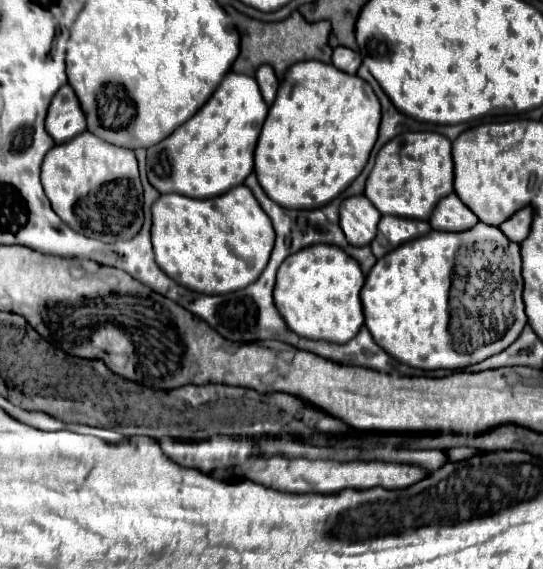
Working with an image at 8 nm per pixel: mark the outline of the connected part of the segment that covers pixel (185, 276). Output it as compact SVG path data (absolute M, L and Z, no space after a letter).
M238 185L228 193L212 199L192 199L178 193L160 195L152 205L152 245L158 267L186 289L196 293L232 293L254 283L268 265L274 247L274 229L268 215L258 207L252 191Z

